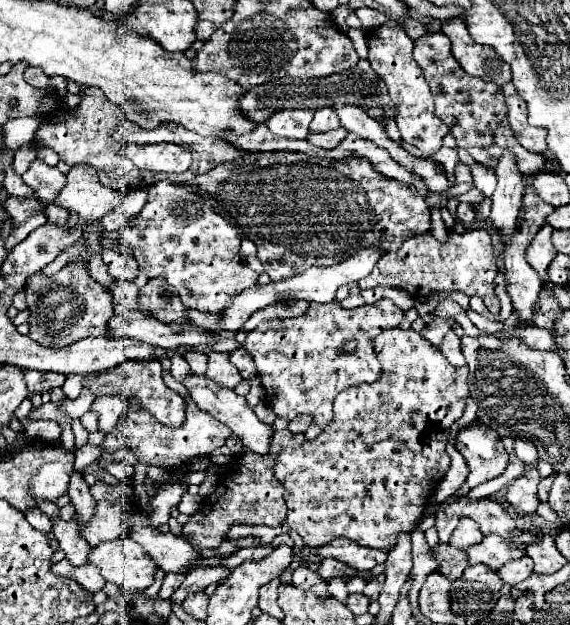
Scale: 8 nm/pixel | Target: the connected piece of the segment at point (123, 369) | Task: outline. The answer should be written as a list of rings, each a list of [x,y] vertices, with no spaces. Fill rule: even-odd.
[[[127,360],[127,362],[119,364],[119,366],[115,366],[115,368],[107,370],[103,376],[95,378],[95,382],[91,382],[89,388],[95,392],[97,398],[107,396],[107,394],[121,396],[123,392],[127,396],[135,396],[137,402],[145,410],[149,410],[161,424],[177,428],[177,426],[181,426],[185,422],[185,400],[177,392],[169,390],[163,384],[161,372],[163,372],[163,368],[161,368],[159,360]]]

